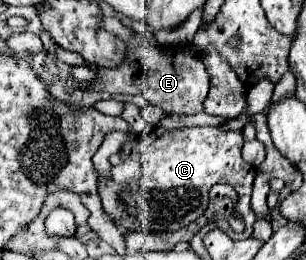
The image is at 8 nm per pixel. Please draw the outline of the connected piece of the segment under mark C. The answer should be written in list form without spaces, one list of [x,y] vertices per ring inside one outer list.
[[[222,125],[212,127],[192,127],[192,129],[154,129],[154,135],[144,139],[142,143],[142,177],[136,181],[130,181],[130,185],[124,189],[116,181],[110,181],[104,185],[98,181],[98,193],[102,201],[104,213],[124,231],[134,231],[134,223],[140,231],[176,231],[186,227],[188,223],[196,221],[208,207],[208,191],[214,183],[228,183],[238,193],[238,213],[244,217],[244,223],[254,223],[254,211],[250,207],[250,195],[252,195],[252,183],[256,177],[256,169],[248,165],[242,155],[242,135],[230,129],[222,129]]]

